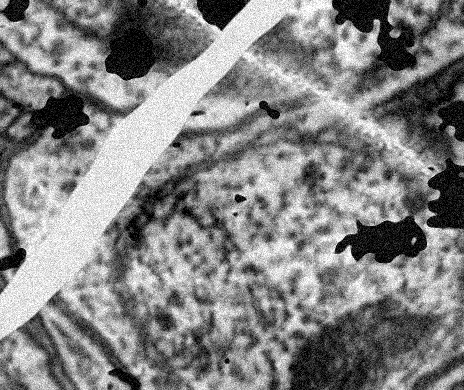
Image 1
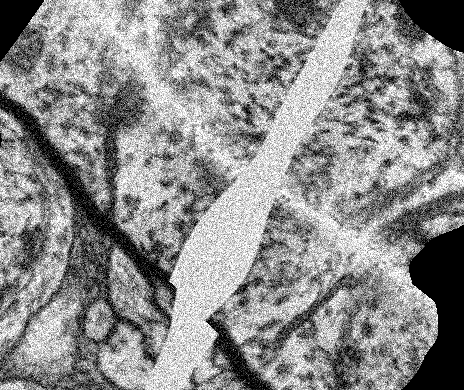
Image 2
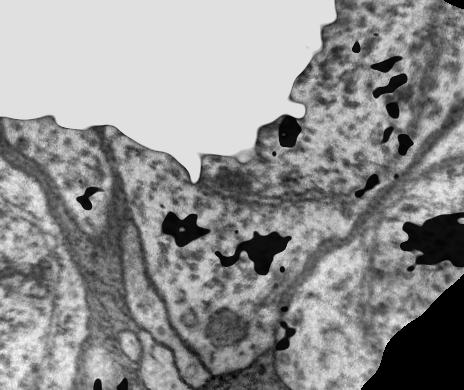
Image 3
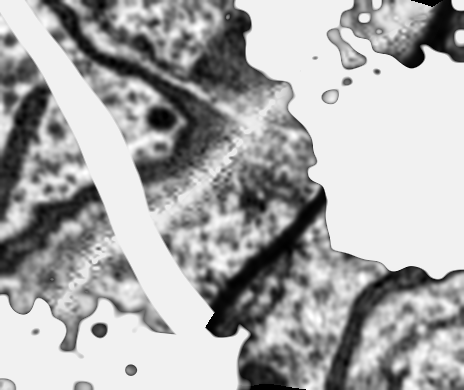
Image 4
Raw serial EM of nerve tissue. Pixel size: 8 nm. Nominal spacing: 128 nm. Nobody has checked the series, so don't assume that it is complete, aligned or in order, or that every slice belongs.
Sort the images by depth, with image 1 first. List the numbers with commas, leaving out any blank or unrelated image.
1, 4, 2, 3

